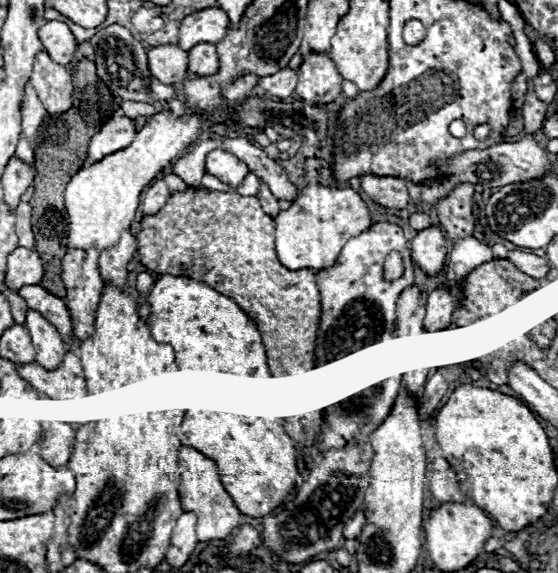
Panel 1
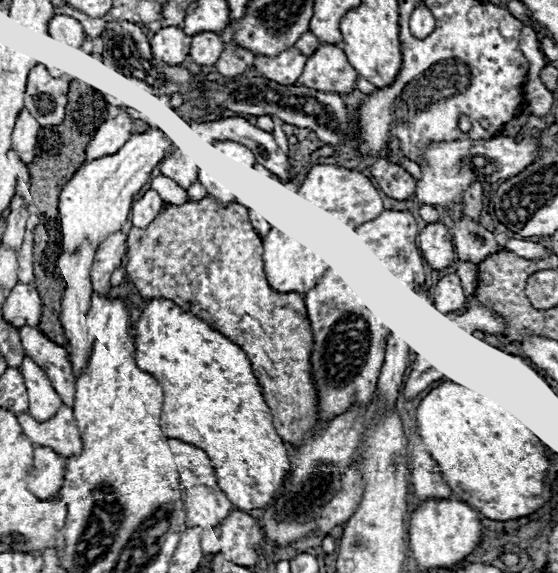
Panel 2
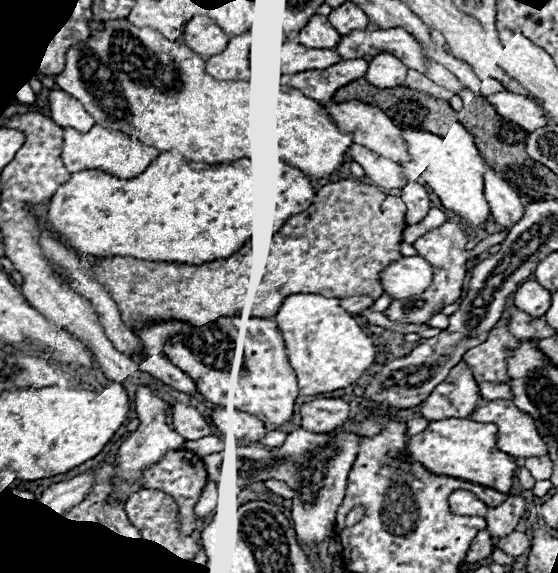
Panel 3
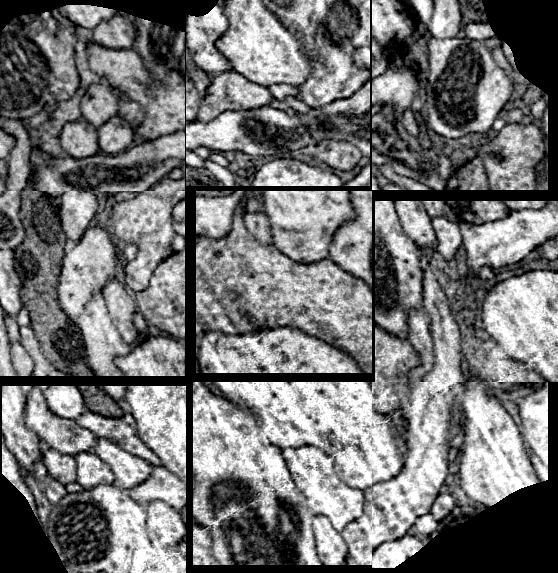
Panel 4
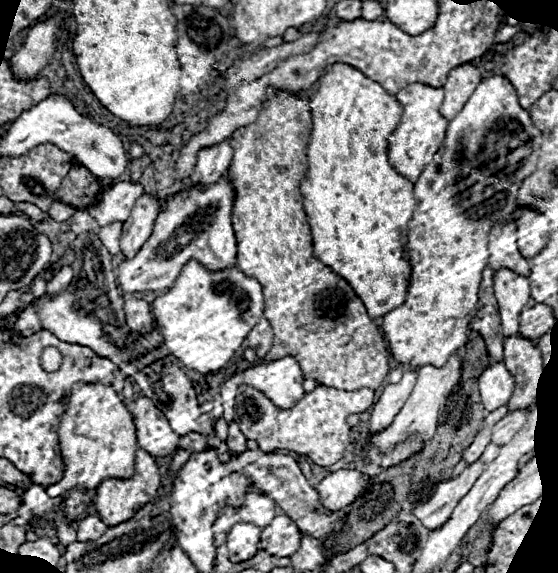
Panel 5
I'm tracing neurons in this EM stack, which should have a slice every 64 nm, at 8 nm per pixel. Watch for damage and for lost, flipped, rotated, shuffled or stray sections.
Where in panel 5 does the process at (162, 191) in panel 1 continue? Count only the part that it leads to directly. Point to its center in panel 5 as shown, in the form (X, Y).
(316, 427)

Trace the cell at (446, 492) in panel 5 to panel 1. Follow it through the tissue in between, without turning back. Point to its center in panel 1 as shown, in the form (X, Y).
(33, 113)

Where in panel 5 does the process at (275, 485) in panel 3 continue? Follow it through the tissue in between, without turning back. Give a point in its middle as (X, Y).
(61, 280)

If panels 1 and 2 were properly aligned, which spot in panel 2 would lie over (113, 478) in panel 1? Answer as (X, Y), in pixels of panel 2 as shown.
(105, 503)

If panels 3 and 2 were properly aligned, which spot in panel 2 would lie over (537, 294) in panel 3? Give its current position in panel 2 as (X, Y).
(202, 50)

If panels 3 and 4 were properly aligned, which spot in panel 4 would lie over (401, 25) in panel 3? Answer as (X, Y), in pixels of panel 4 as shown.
(19, 428)

